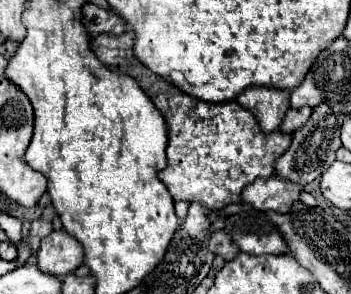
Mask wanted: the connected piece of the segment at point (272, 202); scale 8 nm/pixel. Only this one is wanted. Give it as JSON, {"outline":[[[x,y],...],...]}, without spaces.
{"outline":[[[274,174],[270,178],[256,178],[244,188],[242,198],[258,210],[276,210],[284,214],[292,208],[294,202],[300,200],[300,194],[302,186],[296,186],[294,182]]]}

